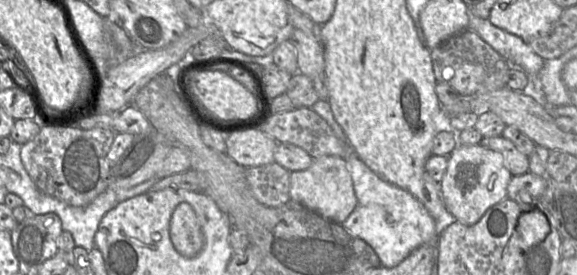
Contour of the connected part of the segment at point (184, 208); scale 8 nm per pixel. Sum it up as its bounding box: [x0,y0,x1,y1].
[169,203,204,258]

